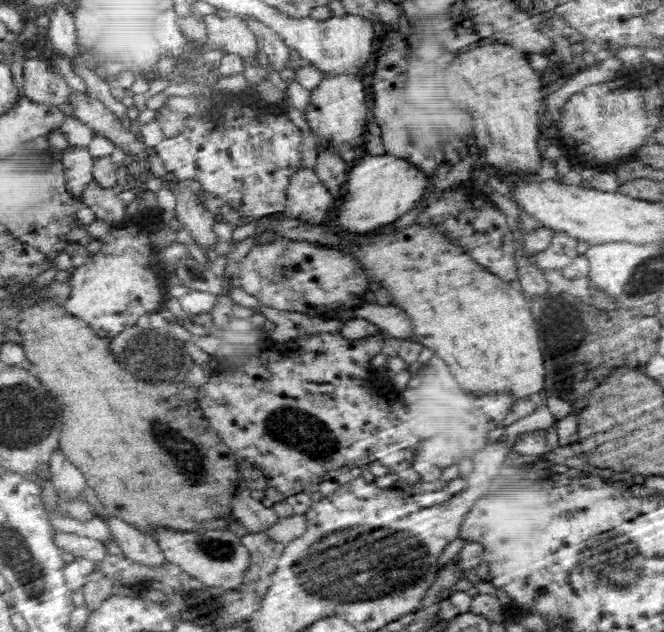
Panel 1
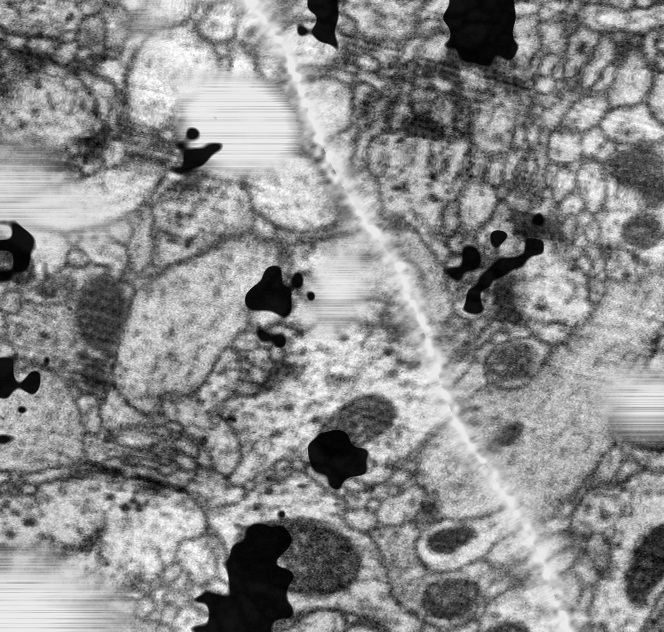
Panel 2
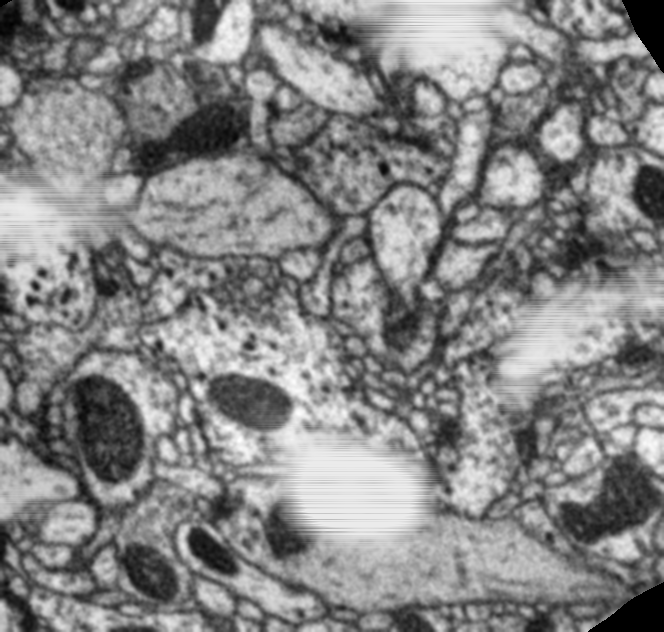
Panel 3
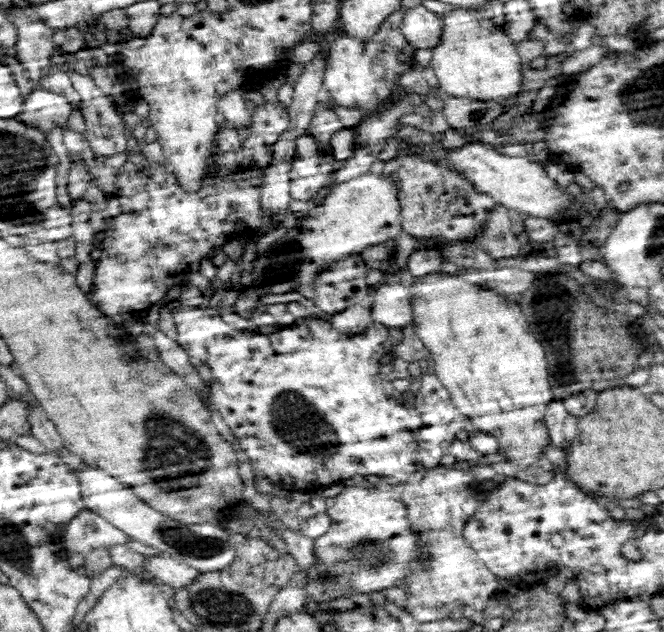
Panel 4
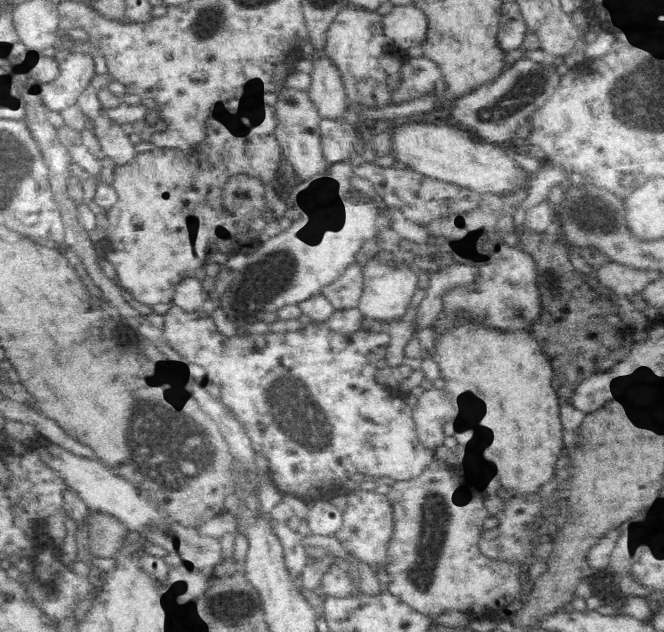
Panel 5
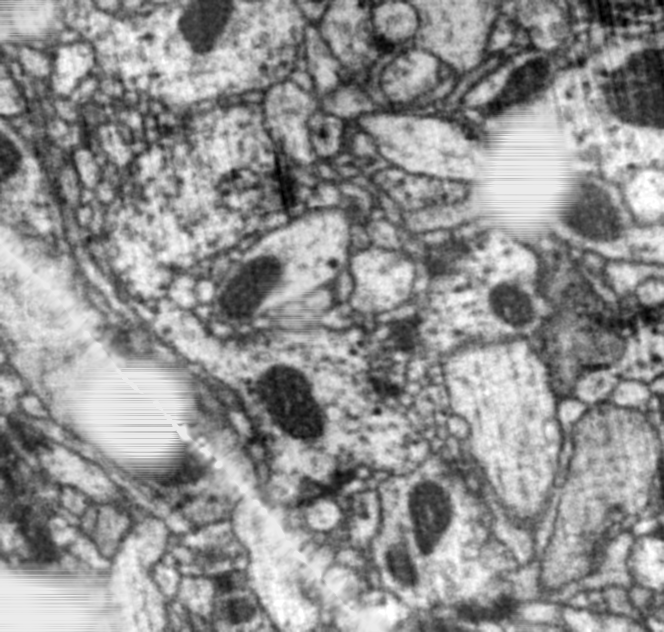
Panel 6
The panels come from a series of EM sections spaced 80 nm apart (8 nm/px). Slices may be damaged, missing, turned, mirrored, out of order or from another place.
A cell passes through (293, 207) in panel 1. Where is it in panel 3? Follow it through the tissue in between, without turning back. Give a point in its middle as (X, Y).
(456, 265)

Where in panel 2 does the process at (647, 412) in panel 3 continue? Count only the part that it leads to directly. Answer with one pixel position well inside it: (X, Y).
(583, 115)

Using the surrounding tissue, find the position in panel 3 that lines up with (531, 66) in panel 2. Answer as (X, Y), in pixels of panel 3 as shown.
(654, 342)

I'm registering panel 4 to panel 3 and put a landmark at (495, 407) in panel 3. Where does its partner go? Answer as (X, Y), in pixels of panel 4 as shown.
(167, 227)

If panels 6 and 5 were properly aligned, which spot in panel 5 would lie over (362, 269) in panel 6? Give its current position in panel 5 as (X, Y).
(366, 273)

